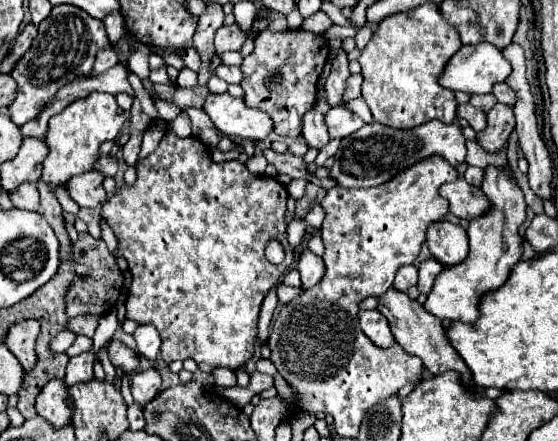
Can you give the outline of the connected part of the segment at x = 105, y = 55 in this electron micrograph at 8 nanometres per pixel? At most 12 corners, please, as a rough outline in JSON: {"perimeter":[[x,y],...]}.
{"perimeter":[[112,48],[98,52],[94,67],[104,72],[118,64]]}

